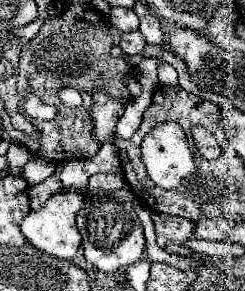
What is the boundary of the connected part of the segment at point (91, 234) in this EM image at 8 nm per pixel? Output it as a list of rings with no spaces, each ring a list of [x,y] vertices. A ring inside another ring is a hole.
[[[129,186],[119,190],[87,192],[81,210],[77,212],[77,228],[81,232],[81,246],[85,260],[97,266],[105,274],[115,274],[123,266],[131,266],[141,260],[145,250],[145,234],[137,212],[133,210],[135,194]]]

